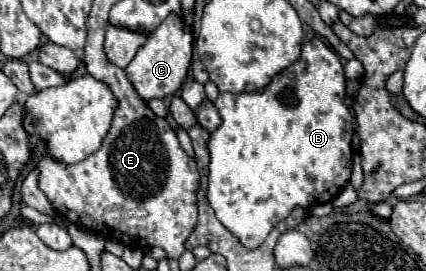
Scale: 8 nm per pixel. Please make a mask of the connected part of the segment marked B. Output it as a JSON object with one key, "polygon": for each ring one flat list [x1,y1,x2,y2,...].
{"polygon":[[317,36,305,42,301,50,301,58,275,76,263,94,219,94,215,100,223,122,211,132,209,140,211,172,207,198,215,216,247,248,261,246,267,234,287,218,293,208,331,202,353,174,353,116,343,102,345,70,341,58]]}

